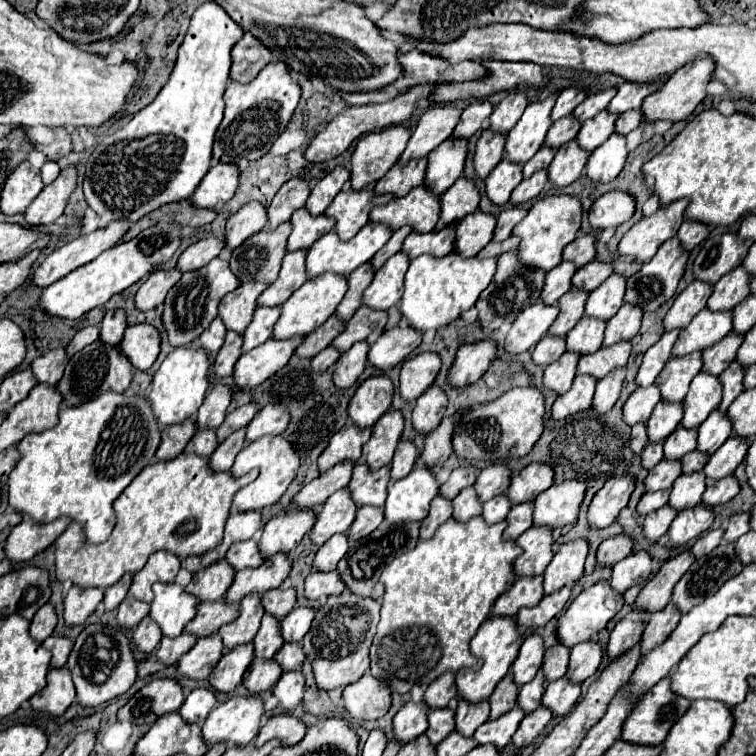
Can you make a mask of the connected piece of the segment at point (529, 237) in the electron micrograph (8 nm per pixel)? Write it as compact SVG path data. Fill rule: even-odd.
M546 196L538 200L526 214L526 218L514 226L512 236L520 238L518 246L518 262L526 266L540 268L544 272L550 272L554 266L562 262L560 254L564 246L568 246L580 228L582 220L582 206L576 196Z

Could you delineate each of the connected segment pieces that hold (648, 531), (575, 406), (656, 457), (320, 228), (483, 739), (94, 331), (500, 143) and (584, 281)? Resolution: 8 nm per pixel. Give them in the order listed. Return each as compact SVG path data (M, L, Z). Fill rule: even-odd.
M668 504L662 506L662 508L658 508L656 512L648 514L644 518L644 524L642 524L644 538L648 542L658 542L658 538L662 538L668 532L674 516L676 516L676 510L672 510Z
M576 376L572 388L558 396L552 406L552 420L562 420L568 416L574 416L582 410L588 410L592 404L596 380L590 376Z
M648 444L648 446L642 450L642 468L646 468L646 470L654 468L662 458L664 458L664 454L662 454L662 444Z
M300 208L292 214L292 232L288 238L288 252L308 250L318 238L328 234L334 228L334 220L326 216L310 216L306 208Z
M514 706L502 718L492 720L492 722L484 722L474 732L474 740L478 744L494 744L498 750L502 750L512 740L512 736L518 730L518 724L522 722L522 718L524 718L522 710L518 706Z
M86 326L86 328L82 328L82 330L72 338L72 342L68 344L66 354L68 354L68 356L74 356L74 354L80 352L84 346L92 344L94 340L98 340L98 336L100 336L98 326Z
M490 130L482 132L482 136L476 144L476 154L474 154L474 170L480 180L484 180L502 160L504 142L506 142L506 136L502 136L502 134L494 134Z
M590 262L586 266L582 266L574 276L572 276L572 286L584 292L592 292L596 290L598 284L602 284L608 276L612 274L612 266L610 264L602 264L602 262Z

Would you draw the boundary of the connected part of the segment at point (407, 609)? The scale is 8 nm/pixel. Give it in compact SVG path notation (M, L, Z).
M482 516L472 518L466 524L458 524L450 518L436 530L434 538L420 540L414 550L394 558L382 570L380 582L386 592L382 596L378 630L370 646L370 674L386 682L392 692L406 694L414 684L432 684L444 672L458 672L462 668L478 670L482 666L482 660L470 656L468 642L488 618L494 600L514 584L516 574L512 572L512 562L522 552L516 542L502 538L504 528L506 522L486 526Z

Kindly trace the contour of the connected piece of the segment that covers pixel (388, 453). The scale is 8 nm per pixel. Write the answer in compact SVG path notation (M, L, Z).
M388 410L374 426L372 436L364 444L362 454L366 460L366 466L374 472L386 464L392 462L398 438L404 428L404 418L398 410Z

